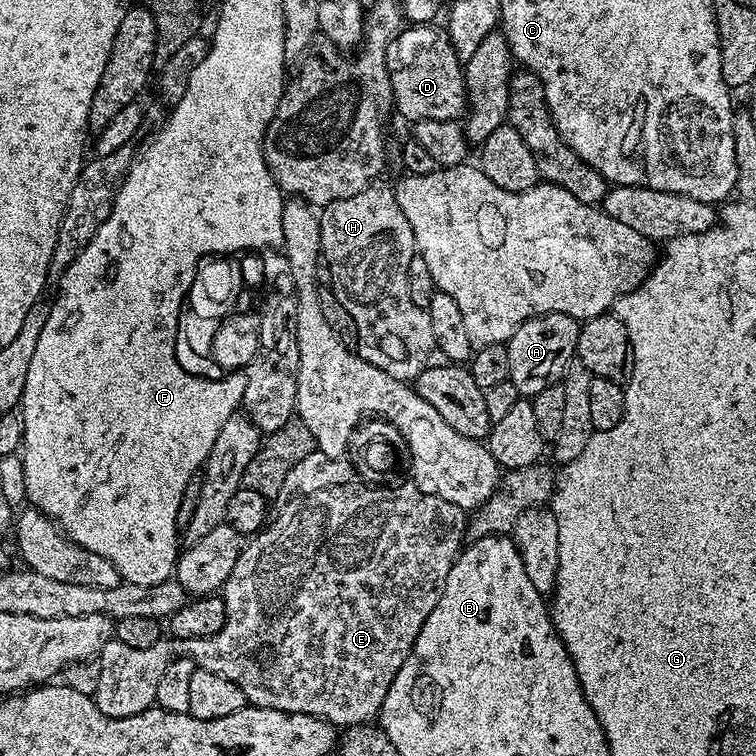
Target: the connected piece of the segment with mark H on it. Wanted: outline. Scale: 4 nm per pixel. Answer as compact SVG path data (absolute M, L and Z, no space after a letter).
M373 182L366 190L354 194L354 198L335 200L319 213L321 246L323 257L329 260L335 287L350 305L356 323L355 351L363 360L378 366L378 370L390 374L394 379L412 382L429 367L433 359L432 352L434 356L436 348L434 326L427 311L414 306L410 298L408 267L418 252L416 235L406 214L402 214L402 206L398 206L395 187L391 183L380 183Z

